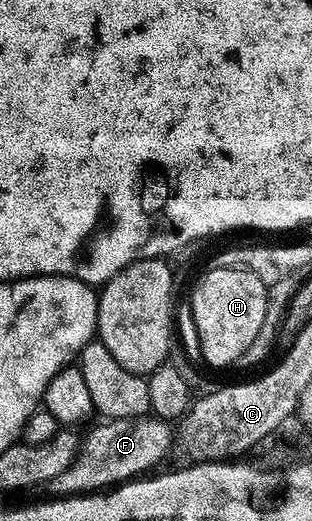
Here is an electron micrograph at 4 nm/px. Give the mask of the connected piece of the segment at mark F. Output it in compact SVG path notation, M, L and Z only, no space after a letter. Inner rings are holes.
M152 414L127 418L106 419L88 435L85 434L81 450L75 462L63 474L59 474L55 486L63 494L84 494L108 490L148 473L173 448L173 432L170 421L160 420ZM149 468L149 469L148 469Z

